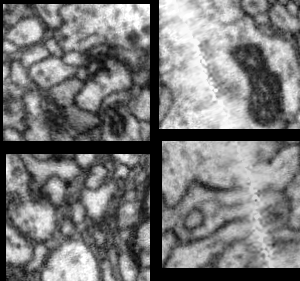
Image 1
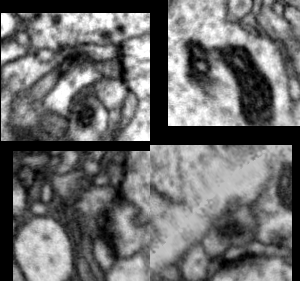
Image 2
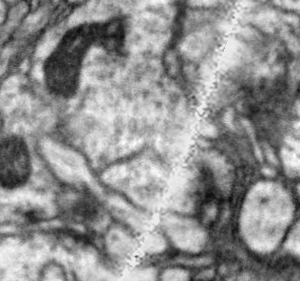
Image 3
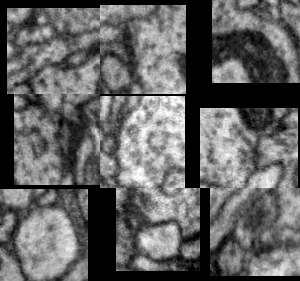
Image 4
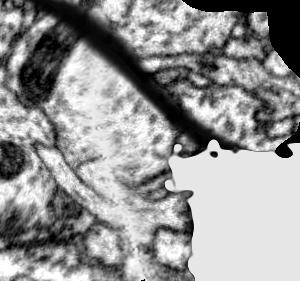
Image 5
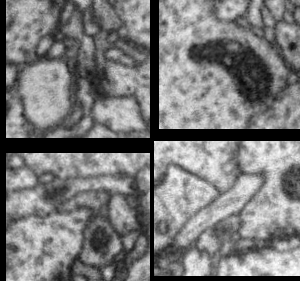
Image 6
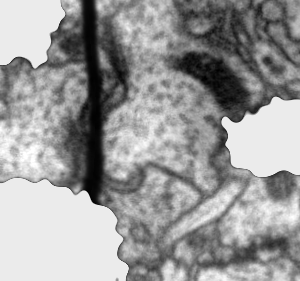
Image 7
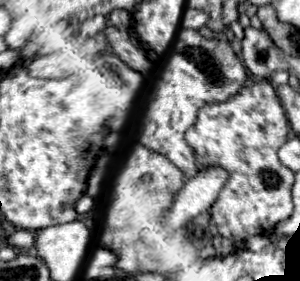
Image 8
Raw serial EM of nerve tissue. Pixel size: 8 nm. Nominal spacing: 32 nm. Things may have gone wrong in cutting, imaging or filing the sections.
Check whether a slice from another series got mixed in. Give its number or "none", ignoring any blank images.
none

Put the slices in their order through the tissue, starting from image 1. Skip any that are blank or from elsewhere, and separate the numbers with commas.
1, 2, 3, 4, 5, 6, 7, 8

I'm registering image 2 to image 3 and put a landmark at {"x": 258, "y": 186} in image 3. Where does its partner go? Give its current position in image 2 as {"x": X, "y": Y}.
{"x": 52, "y": 223}

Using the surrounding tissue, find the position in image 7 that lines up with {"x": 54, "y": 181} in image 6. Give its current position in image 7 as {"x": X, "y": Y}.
{"x": 73, "y": 30}

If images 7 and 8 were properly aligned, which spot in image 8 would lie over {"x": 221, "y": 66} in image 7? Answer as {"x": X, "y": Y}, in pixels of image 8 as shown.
{"x": 212, "y": 53}

